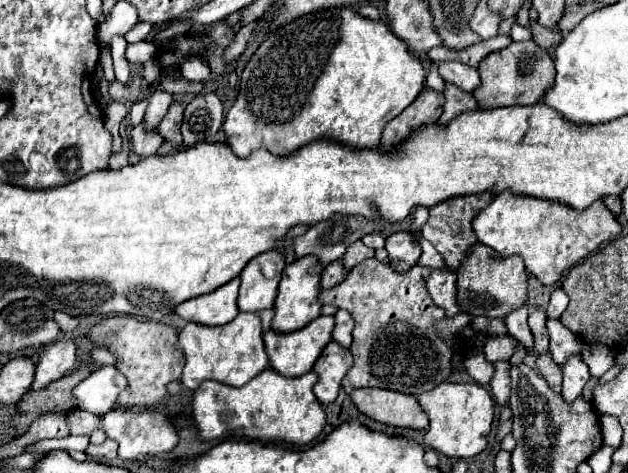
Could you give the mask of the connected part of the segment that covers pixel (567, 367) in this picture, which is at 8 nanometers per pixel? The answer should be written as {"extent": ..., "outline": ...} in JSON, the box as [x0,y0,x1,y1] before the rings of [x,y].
{"extent":[561,354,591,402],"outline":[[[573,354],[565,360],[561,370],[563,370],[563,392],[561,394],[567,402],[573,402],[577,396],[581,396],[581,390],[591,376],[589,368],[579,354]]]}

